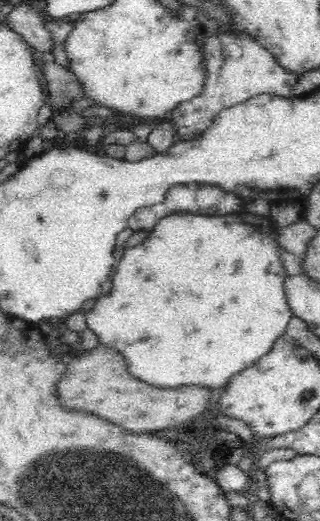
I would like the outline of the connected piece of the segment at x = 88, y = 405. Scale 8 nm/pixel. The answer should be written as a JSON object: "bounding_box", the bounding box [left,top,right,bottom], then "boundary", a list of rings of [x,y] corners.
{"bounding_box":[56,344,211,435],"boundary":[[[99,344],[95,350],[86,351],[68,364],[66,373],[57,382],[56,388],[58,401],[67,410],[91,412],[137,435],[189,422],[209,410],[207,408],[211,398],[211,392],[201,386],[181,386],[175,390],[149,386],[127,372],[127,364],[117,350],[103,344]]]}

